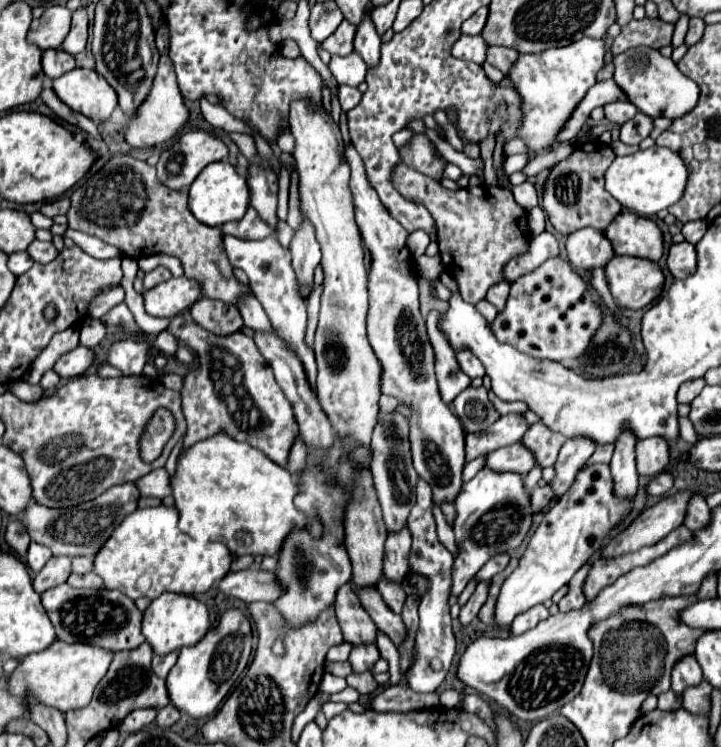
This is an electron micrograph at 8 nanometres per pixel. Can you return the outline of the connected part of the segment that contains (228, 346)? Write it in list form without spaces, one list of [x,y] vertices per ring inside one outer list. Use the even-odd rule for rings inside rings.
[[[189,313],[173,317],[167,331],[181,339],[181,343],[185,343],[199,359],[199,367],[186,374],[180,391],[182,411],[187,419],[187,437],[183,445],[191,445],[191,441],[211,437],[211,433],[225,429],[233,439],[247,441],[255,449],[263,451],[271,461],[285,465],[299,427],[291,413],[291,403],[283,397],[271,367],[265,367],[263,355],[255,347],[253,339],[241,331],[215,335],[195,325]],[[215,363],[221,367],[219,371],[215,369]]]

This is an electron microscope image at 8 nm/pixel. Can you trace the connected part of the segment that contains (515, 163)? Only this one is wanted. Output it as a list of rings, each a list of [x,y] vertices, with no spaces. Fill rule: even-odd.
[[[505,153],[506,160],[504,162],[504,170],[507,174],[511,175],[512,173],[522,170],[528,163],[529,158],[527,157],[527,154],[521,153],[521,154],[514,154],[514,155],[507,155]]]

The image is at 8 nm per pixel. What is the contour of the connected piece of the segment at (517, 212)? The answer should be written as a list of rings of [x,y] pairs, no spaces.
[[[403,163],[393,167],[391,183],[405,199],[427,207],[437,223],[437,243],[441,255],[455,255],[461,251],[461,259],[443,259],[443,267],[457,279],[463,301],[477,303],[485,299],[487,289],[503,281],[503,265],[511,257],[525,253],[529,241],[527,213],[515,203],[511,191],[501,189],[499,185],[493,189],[481,185],[449,191],[441,183],[427,181],[421,173],[407,169]]]

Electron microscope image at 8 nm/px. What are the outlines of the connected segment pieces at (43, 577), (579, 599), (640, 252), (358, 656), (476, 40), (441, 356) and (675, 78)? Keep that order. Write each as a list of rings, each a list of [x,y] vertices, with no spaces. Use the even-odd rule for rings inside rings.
[[[51,557],[45,563],[45,567],[39,573],[35,573],[33,589],[37,593],[43,593],[45,589],[57,587],[67,581],[69,573],[71,573],[71,557]]]
[[[585,563],[585,565],[573,575],[573,579],[569,581],[569,591],[567,591],[567,595],[559,601],[559,609],[561,609],[561,611],[583,607],[583,603],[585,603],[583,583],[585,583],[589,571],[591,571],[591,563]]]
[[[623,211],[605,231],[615,255],[633,255],[659,261],[663,255],[663,233],[655,221]]]
[[[375,643],[355,645],[353,651],[351,651],[351,655],[349,655],[349,663],[353,665],[355,673],[369,671],[377,659],[379,659],[379,651],[377,651]]]
[[[461,35],[451,47],[451,55],[453,57],[465,59],[465,61],[473,61],[473,63],[479,63],[479,65],[483,63],[485,51],[487,51],[487,45],[485,45],[481,35],[475,35],[475,37]]]
[[[435,311],[431,315],[427,315],[427,331],[429,331],[429,339],[431,339],[431,345],[435,349],[435,357],[437,357],[435,373],[437,373],[441,399],[449,405],[463,389],[467,389],[471,385],[471,377],[467,377],[459,369],[447,337],[443,333],[439,333]]]
[[[651,47],[627,49],[627,53],[615,57],[613,63],[617,85],[627,93],[629,101],[649,117],[677,119],[693,111],[699,103],[699,85],[691,81],[687,75],[683,75],[677,69],[677,65],[669,57],[663,57],[657,49]]]

